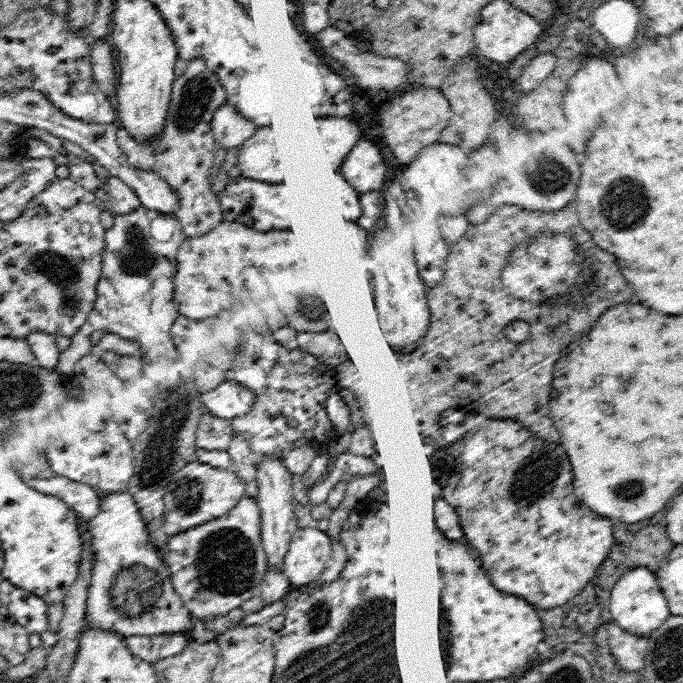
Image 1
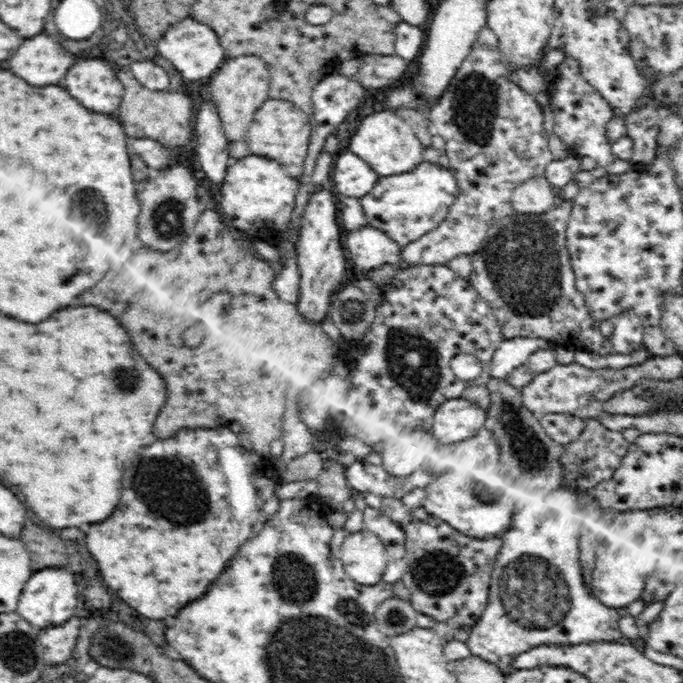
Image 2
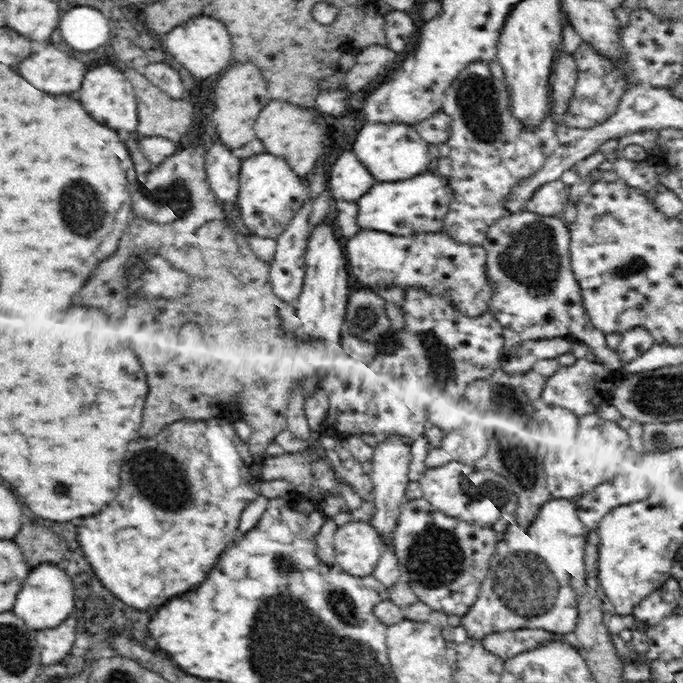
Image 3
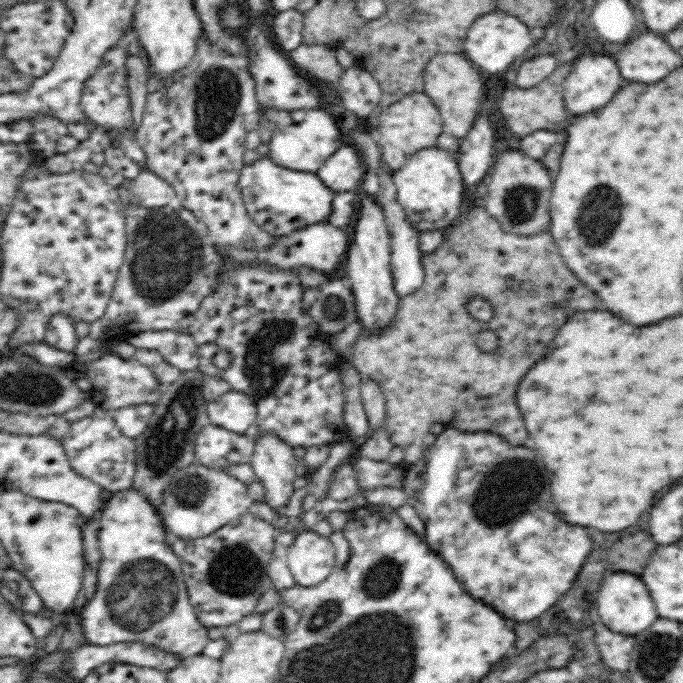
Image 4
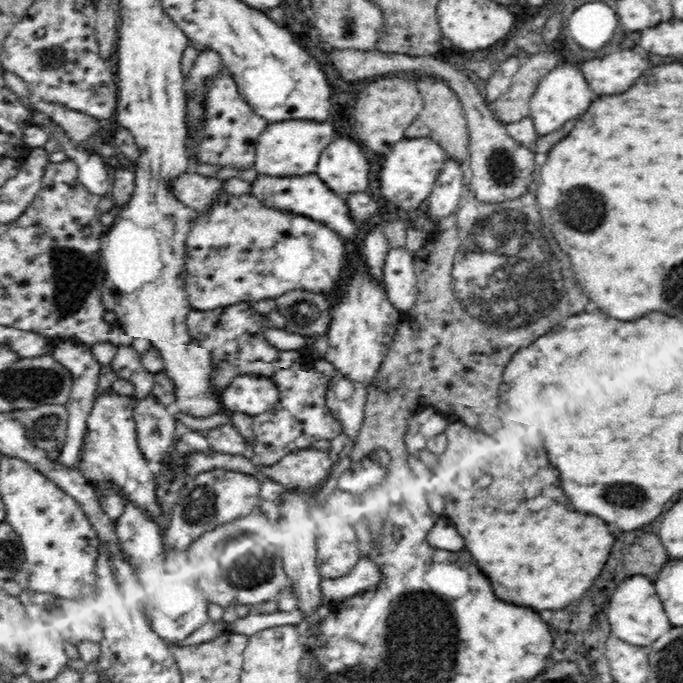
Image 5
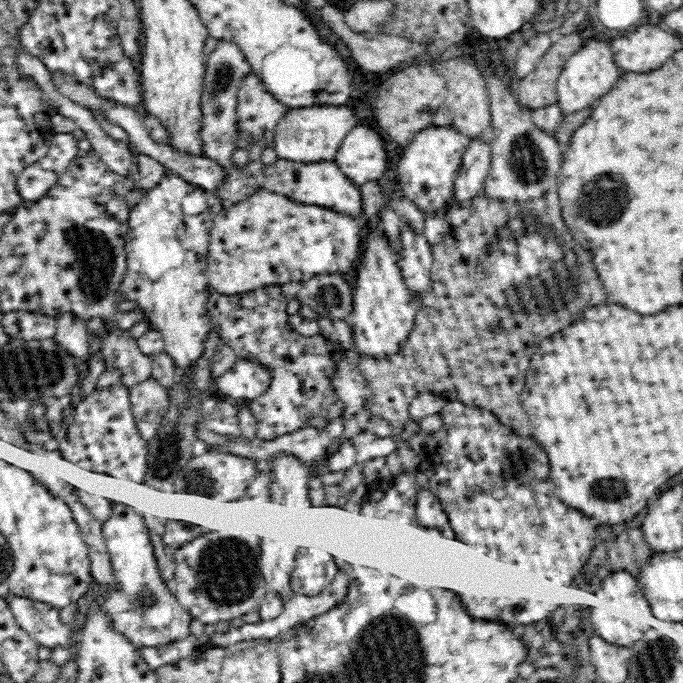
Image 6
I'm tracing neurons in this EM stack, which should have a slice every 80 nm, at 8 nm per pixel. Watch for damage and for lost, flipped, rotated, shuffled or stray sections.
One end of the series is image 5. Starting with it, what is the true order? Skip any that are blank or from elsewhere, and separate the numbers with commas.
5, 6, 1, 3, 4, 2

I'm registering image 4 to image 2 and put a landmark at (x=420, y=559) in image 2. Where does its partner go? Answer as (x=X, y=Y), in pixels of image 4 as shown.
(x=255, y=563)

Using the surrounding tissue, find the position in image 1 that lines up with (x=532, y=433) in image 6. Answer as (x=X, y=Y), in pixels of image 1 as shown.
(x=554, y=439)

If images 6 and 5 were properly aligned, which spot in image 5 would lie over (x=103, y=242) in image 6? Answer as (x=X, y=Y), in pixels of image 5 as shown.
(x=79, y=260)

